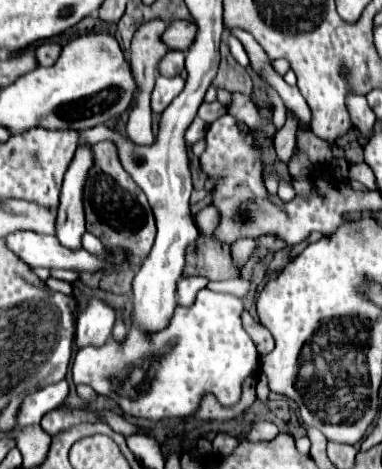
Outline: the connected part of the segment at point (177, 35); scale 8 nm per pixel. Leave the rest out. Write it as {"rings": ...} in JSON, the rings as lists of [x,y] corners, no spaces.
{"rings":[[[174,19],[168,23],[162,41],[164,45],[168,45],[170,49],[176,51],[188,51],[188,47],[192,45],[196,37],[196,25],[192,21],[184,21],[184,19]]]}

